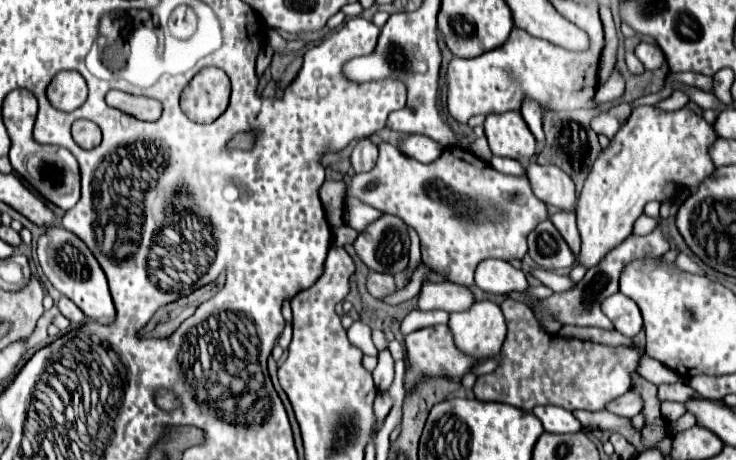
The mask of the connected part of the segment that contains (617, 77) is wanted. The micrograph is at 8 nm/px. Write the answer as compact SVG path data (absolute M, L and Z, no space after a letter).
M612 69L610 77L598 87L596 99L599 103L613 102L620 99L622 93L624 93L624 85L626 85L626 81L624 81L622 73L618 69Z

